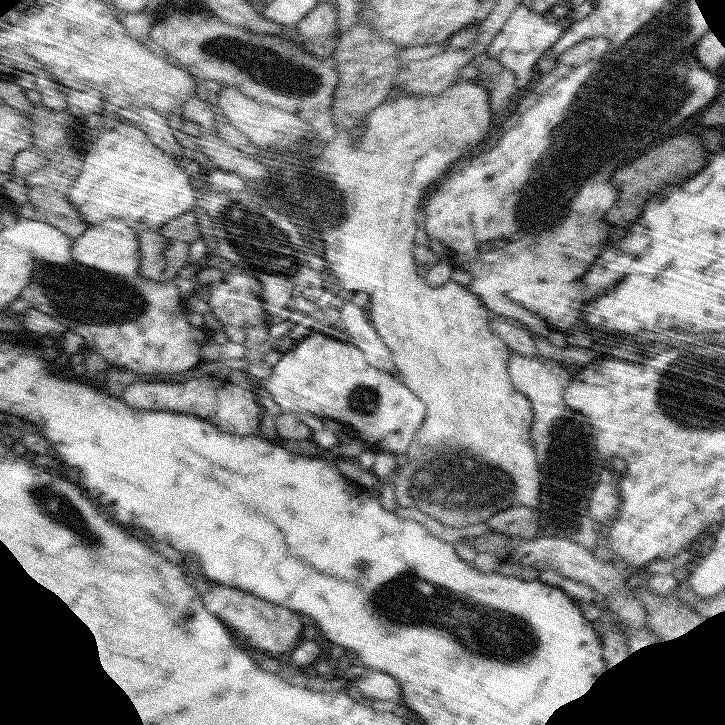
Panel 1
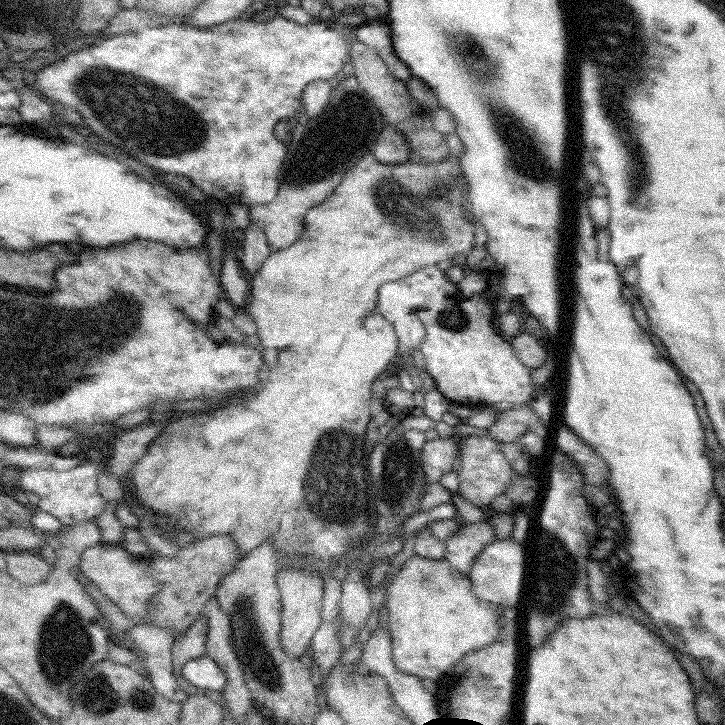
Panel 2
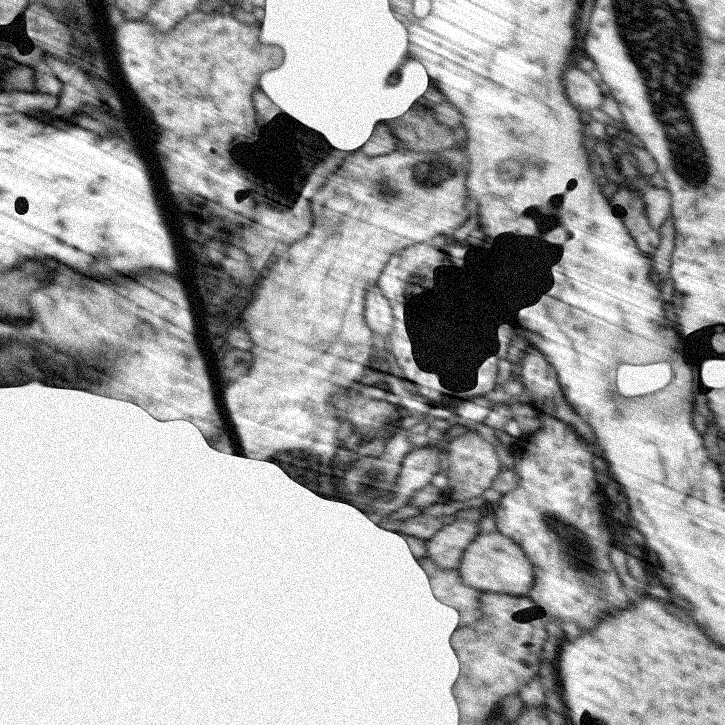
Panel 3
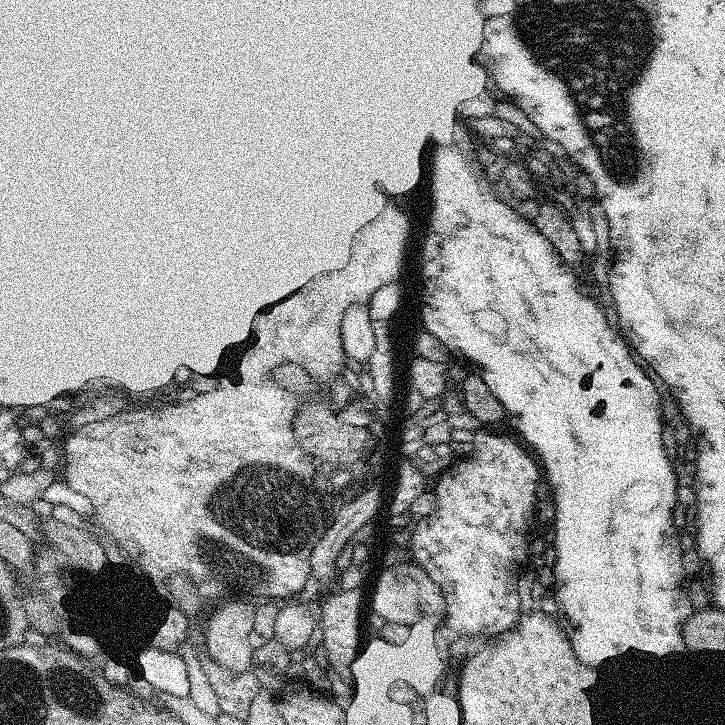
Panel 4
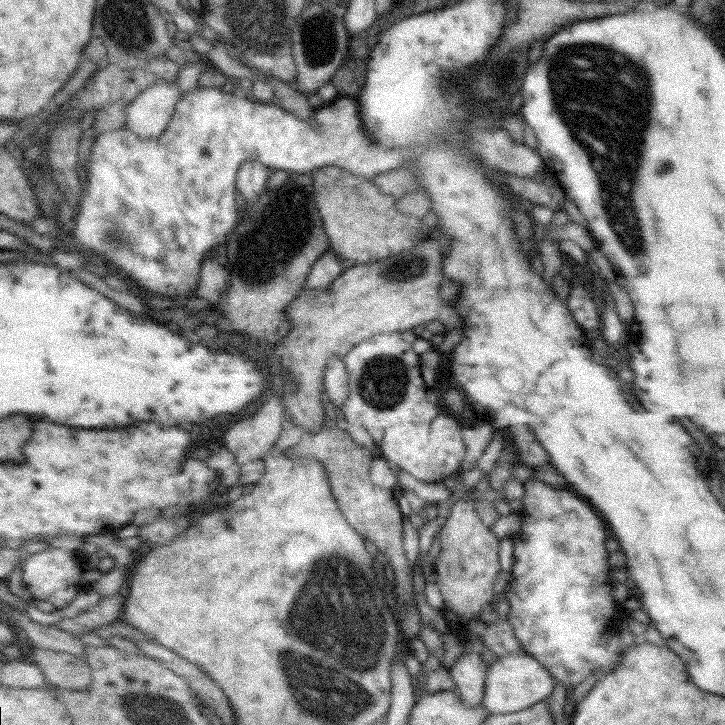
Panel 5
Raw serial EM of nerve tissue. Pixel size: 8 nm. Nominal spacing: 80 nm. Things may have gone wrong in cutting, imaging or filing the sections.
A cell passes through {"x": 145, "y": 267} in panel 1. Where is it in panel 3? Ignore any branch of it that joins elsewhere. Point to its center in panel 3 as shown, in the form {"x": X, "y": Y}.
{"x": 446, "y": 545}

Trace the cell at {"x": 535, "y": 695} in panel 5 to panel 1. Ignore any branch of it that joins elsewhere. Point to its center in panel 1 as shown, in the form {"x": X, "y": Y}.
{"x": 107, "y": 250}

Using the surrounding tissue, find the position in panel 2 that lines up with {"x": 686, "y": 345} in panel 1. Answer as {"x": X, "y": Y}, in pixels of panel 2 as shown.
{"x": 128, "y": 161}

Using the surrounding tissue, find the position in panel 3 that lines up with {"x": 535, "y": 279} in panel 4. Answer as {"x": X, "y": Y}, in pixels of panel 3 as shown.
{"x": 603, "y": 255}

